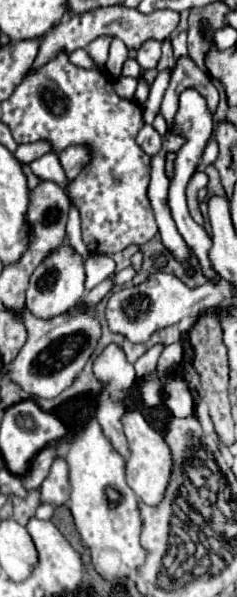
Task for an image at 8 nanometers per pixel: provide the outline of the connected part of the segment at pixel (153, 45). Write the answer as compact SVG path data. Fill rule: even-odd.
M147 40L147 44L143 44L137 50L137 62L143 70L155 70L161 58L161 42L157 40Z

